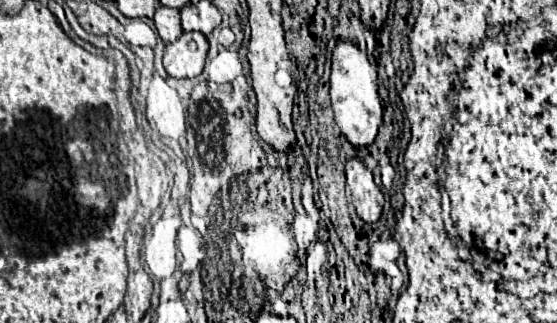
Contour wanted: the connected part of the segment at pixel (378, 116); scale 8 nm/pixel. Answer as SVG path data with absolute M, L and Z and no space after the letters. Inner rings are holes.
M338 42L332 50L330 98L336 124L354 146L370 146L382 124L382 104L378 98L378 74L366 58L366 52L352 42Z

